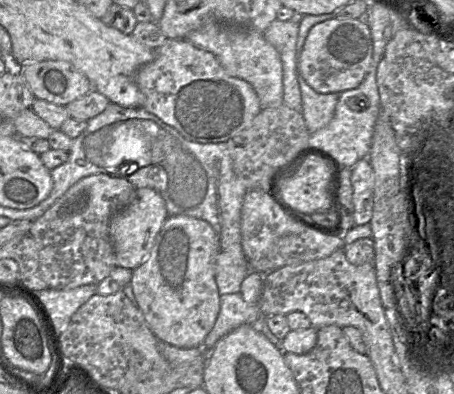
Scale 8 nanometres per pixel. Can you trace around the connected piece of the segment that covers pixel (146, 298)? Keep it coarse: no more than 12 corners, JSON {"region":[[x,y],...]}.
{"region":[[168,216],[130,285],[159,341],[201,347],[217,238]]}

